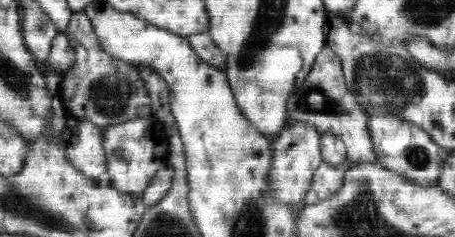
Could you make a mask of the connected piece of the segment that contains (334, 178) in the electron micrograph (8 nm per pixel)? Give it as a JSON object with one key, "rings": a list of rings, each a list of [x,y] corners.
{"rings":[[[348,162],[343,165],[321,163],[313,174],[311,185],[304,199],[305,205],[314,205],[333,197],[338,189],[341,189],[350,165]]]}

